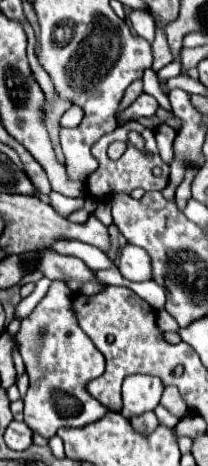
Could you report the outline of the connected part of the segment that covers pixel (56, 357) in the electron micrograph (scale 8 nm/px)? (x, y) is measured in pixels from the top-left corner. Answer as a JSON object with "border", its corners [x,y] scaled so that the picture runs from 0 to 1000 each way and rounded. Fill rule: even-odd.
{"border":[[[255,603],[159,672],[111,685],[82,732],[139,805],[139,839],[111,861],[120,908],[149,925],[236,942],[284,916],[399,916],[524,886],[486,861],[409,839],[409,822],[495,800],[505,766],[380,702],[341,663],[341,620],[303,603]]]}

